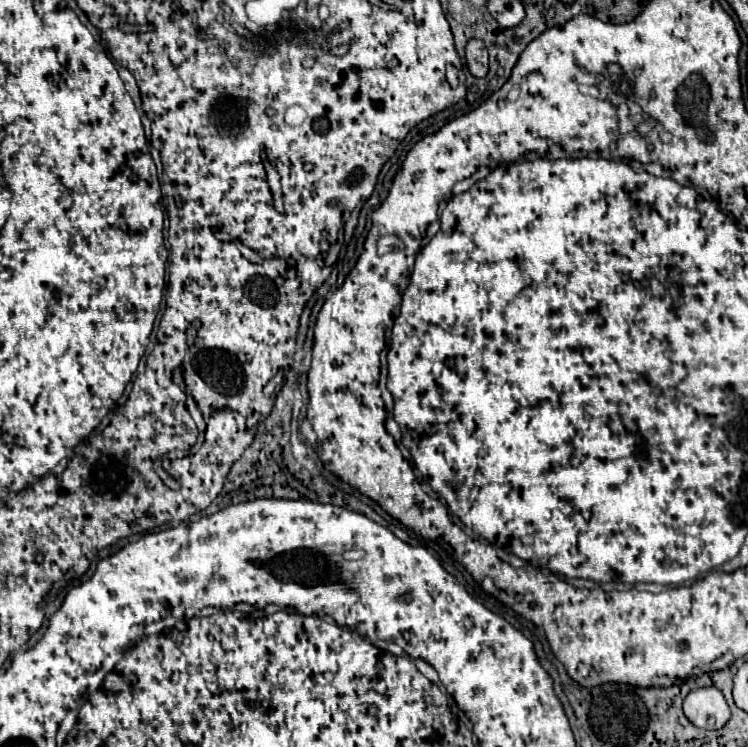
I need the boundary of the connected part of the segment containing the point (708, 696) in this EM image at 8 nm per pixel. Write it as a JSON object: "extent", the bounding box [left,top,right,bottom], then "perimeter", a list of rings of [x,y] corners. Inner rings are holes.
{"extent":[683,688,731,728],"perimeter":[[[695,688],[687,694],[683,702],[683,712],[699,728],[723,728],[731,712],[717,688]],[[707,716],[715,716],[715,724],[707,724]]]}

